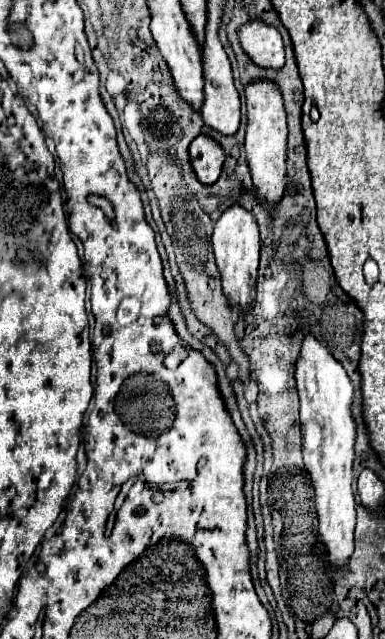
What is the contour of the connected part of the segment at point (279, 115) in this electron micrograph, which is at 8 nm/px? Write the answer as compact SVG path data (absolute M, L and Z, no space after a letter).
M253 79L245 83L247 99L247 133L245 133L245 153L251 169L253 183L257 187L257 197L269 205L279 201L285 191L285 151L287 151L287 121L283 95L279 85L269 79Z

